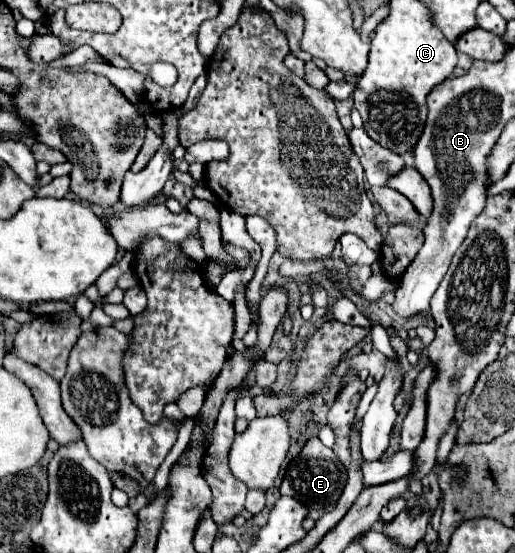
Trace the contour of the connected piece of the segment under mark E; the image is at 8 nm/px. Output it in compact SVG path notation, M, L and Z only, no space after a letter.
M310 437L306 441L304 449L290 461L284 481L278 487L278 491L280 491L280 495L300 499L302 503L306 503L308 509L324 509L324 507L334 507L334 503L340 499L346 479L348 479L346 467L334 455L334 451L324 447L318 437Z

